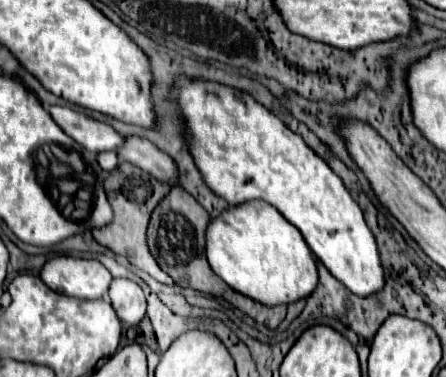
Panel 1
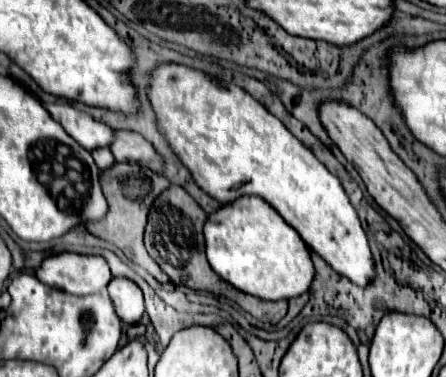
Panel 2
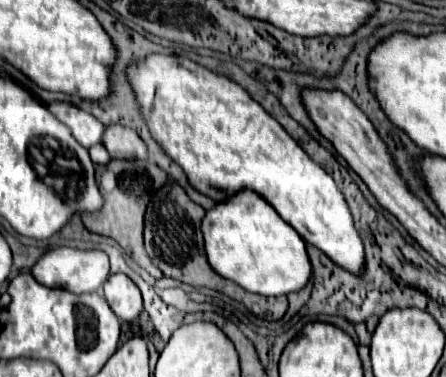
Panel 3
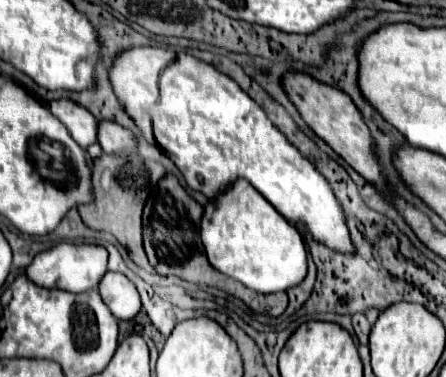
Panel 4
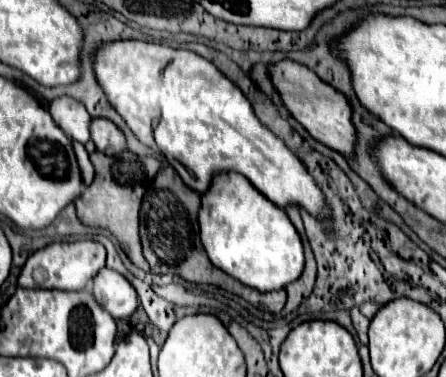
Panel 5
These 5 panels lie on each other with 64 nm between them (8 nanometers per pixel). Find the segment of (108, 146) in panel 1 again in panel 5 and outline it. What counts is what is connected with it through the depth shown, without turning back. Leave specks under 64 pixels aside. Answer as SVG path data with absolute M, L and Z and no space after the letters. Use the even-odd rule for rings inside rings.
M60 96L50 102L48 112L70 138L78 140L80 144L86 144L90 140L90 116L84 104L70 96Z

